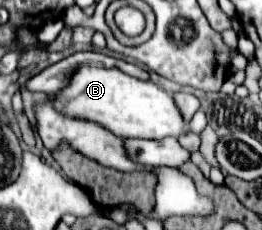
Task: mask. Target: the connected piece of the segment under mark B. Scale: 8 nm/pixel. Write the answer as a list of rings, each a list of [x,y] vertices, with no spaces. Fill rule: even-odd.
[[[83,66],[75,72],[71,84],[53,96],[57,108],[65,114],[97,122],[119,138],[163,140],[167,136],[179,138],[189,132],[187,120],[167,90],[151,80],[137,80],[115,68]]]

